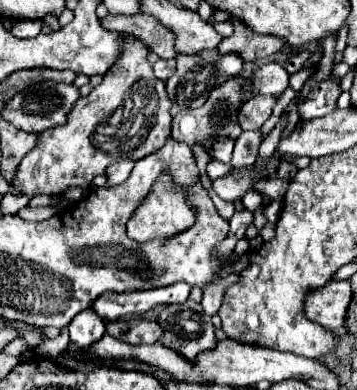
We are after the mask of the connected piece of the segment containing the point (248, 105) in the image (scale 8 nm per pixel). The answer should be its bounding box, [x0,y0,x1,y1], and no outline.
[238,95,274,131]

